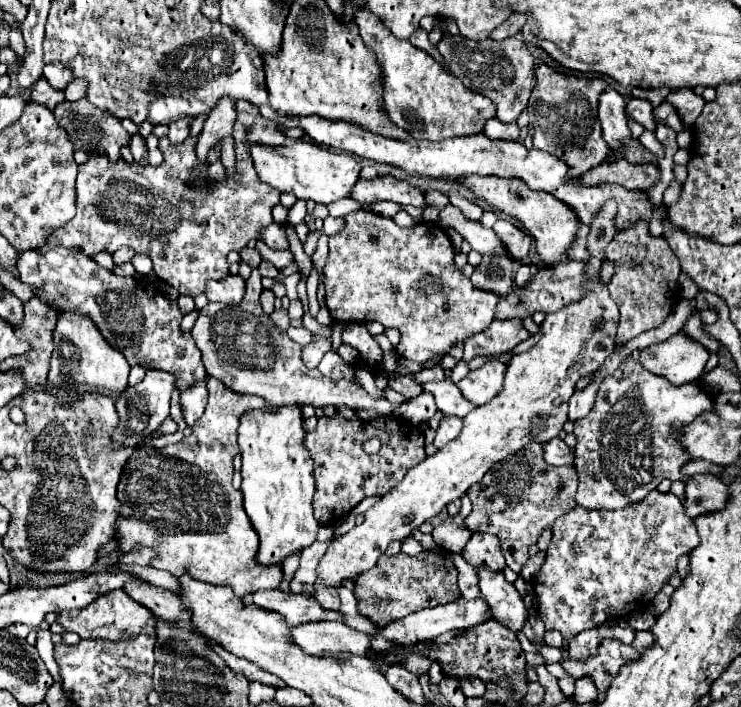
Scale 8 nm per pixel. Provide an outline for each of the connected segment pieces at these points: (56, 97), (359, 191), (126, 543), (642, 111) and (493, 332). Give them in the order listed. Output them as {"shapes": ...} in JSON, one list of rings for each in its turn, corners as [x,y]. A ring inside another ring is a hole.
{"shapes":[[[[40,78],[40,82],[32,88],[30,98],[32,98],[34,102],[40,102],[40,104],[48,106],[48,108],[52,110],[56,104],[64,102],[64,90],[54,90],[44,78]]],[[[386,176],[386,178],[374,178],[374,180],[358,180],[356,186],[352,188],[350,196],[364,204],[372,204],[378,200],[392,200],[392,202],[400,202],[400,204],[412,204],[412,206],[424,206],[424,194],[420,188],[404,182],[404,180],[396,180],[394,176]]],[[[208,376],[206,388],[210,392],[208,406],[190,436],[164,448],[144,444],[124,466],[118,486],[122,510],[116,538],[122,552],[134,544],[152,546],[158,552],[152,566],[158,570],[180,576],[186,568],[192,578],[214,586],[232,586],[234,594],[242,598],[250,592],[278,588],[284,580],[280,564],[262,566],[256,562],[260,538],[244,512],[242,492],[232,486],[238,418],[246,410],[272,406],[260,396],[238,394],[212,376]]],[[[628,98],[628,104],[626,104],[626,114],[630,118],[634,118],[636,122],[640,122],[646,130],[652,130],[656,128],[656,122],[652,118],[652,106],[648,100],[642,100],[642,98]]],[[[514,318],[514,320],[494,320],[492,326],[488,326],[488,330],[468,338],[468,342],[464,342],[464,356],[458,362],[458,366],[452,370],[450,380],[452,382],[460,382],[460,378],[464,378],[468,374],[468,364],[472,358],[476,356],[484,356],[484,354],[504,354],[510,352],[514,346],[518,346],[520,342],[524,342],[528,338],[528,330],[522,326],[522,320]]]]}

